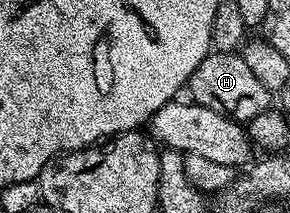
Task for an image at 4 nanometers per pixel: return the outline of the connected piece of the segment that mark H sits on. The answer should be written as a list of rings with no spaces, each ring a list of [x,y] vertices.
[[[209,52],[208,57],[202,59],[198,67],[194,67],[194,75],[190,75],[186,93],[195,104],[206,107],[210,111],[218,111],[222,116],[241,123],[252,121],[260,112],[270,109],[269,89],[259,81],[253,71],[250,71],[239,52]]]

